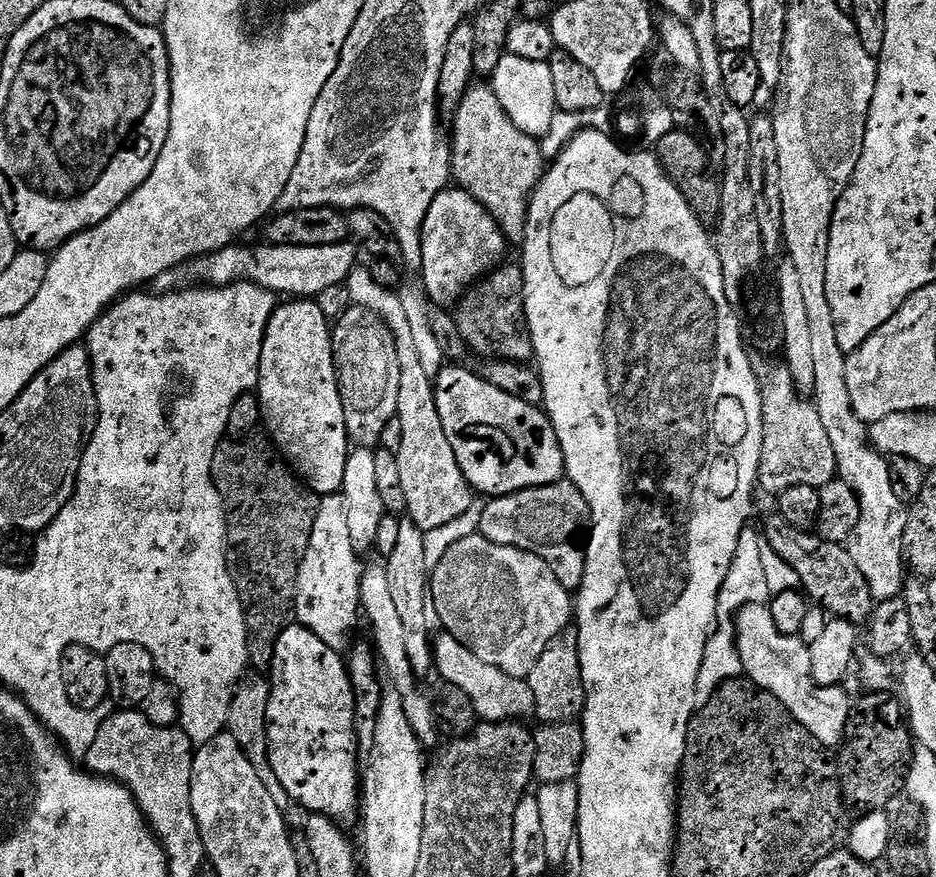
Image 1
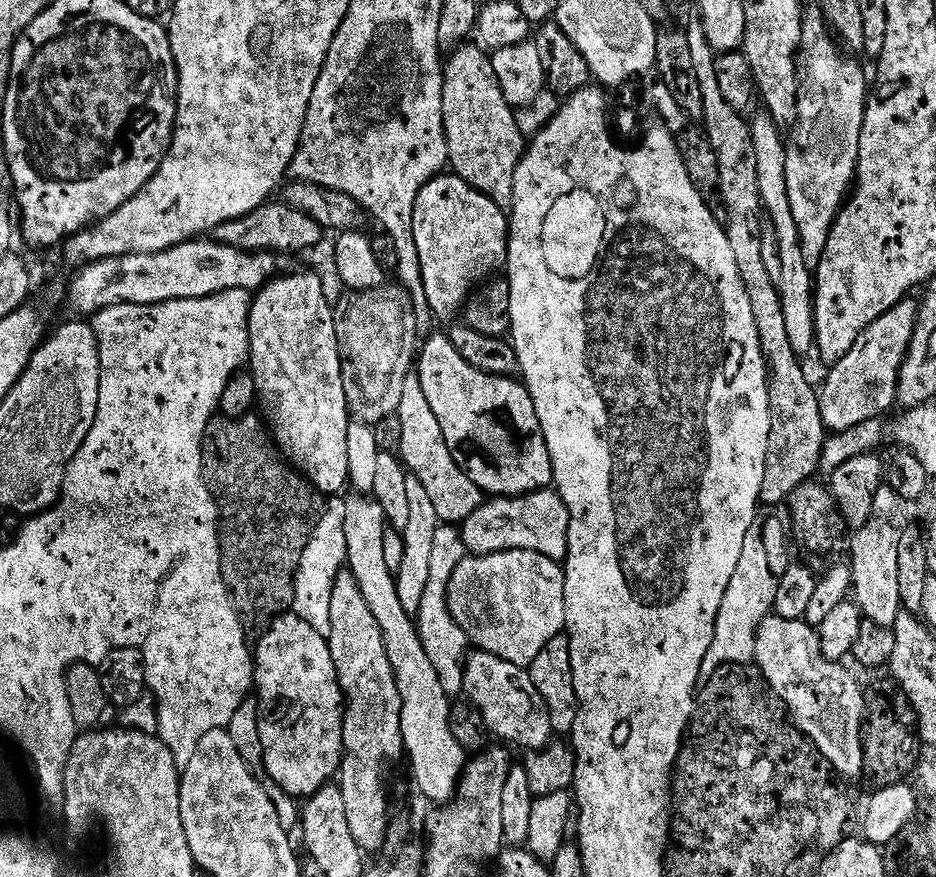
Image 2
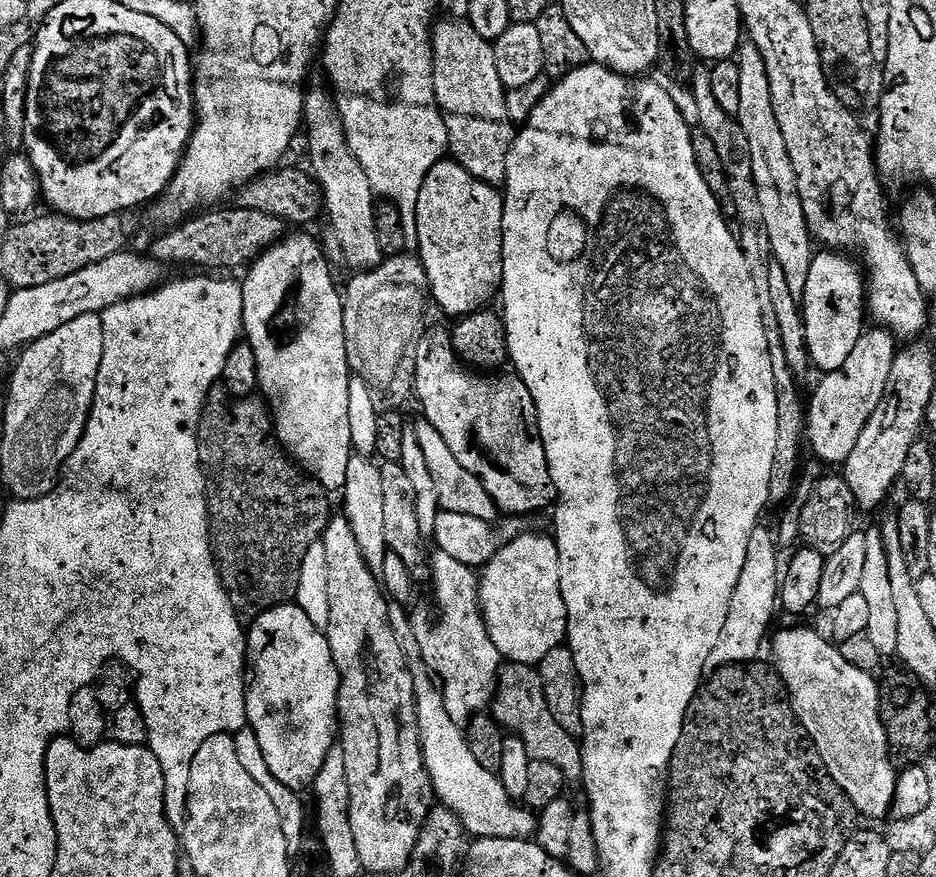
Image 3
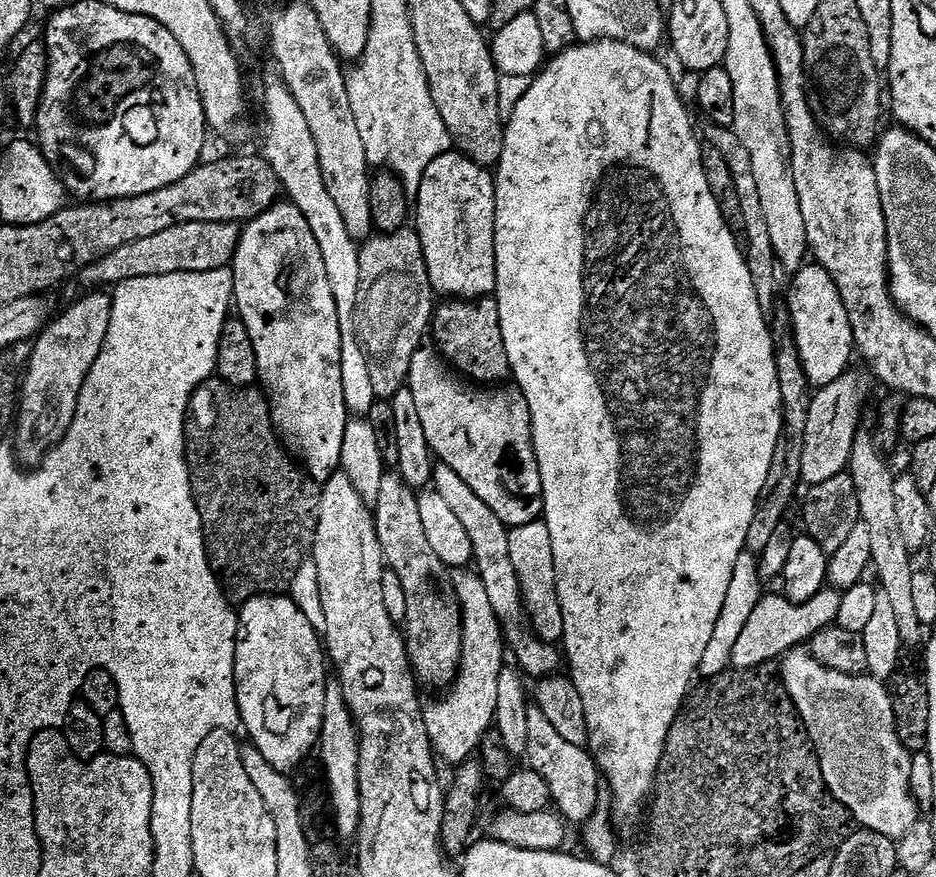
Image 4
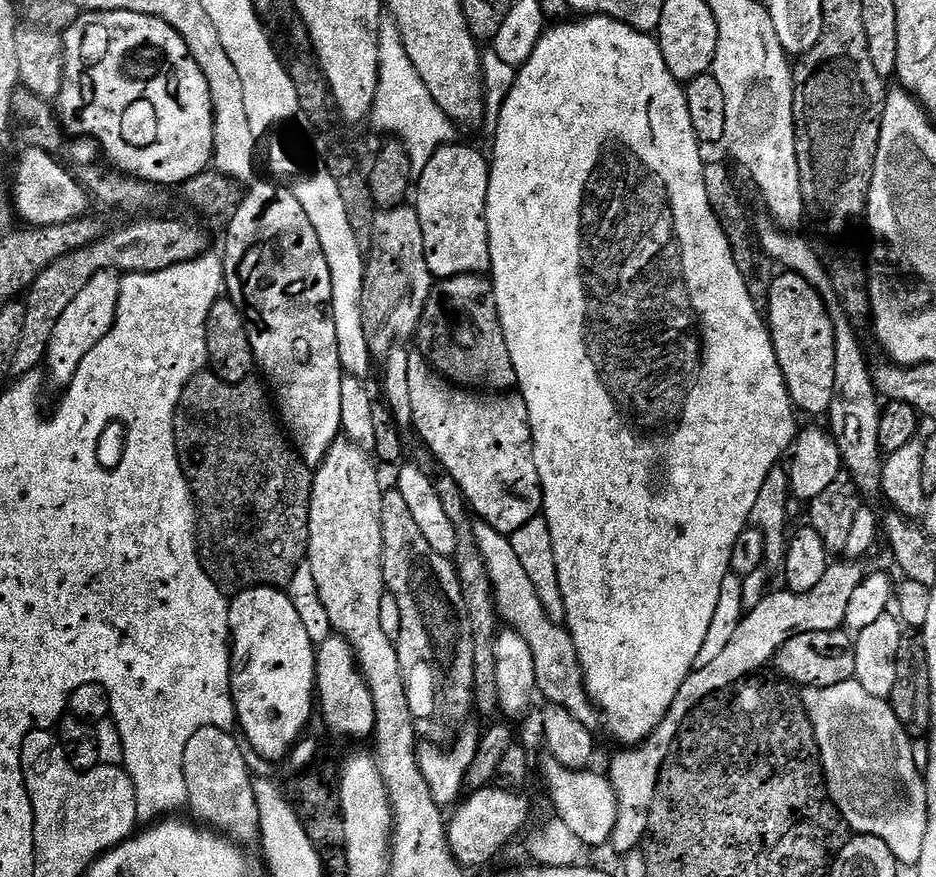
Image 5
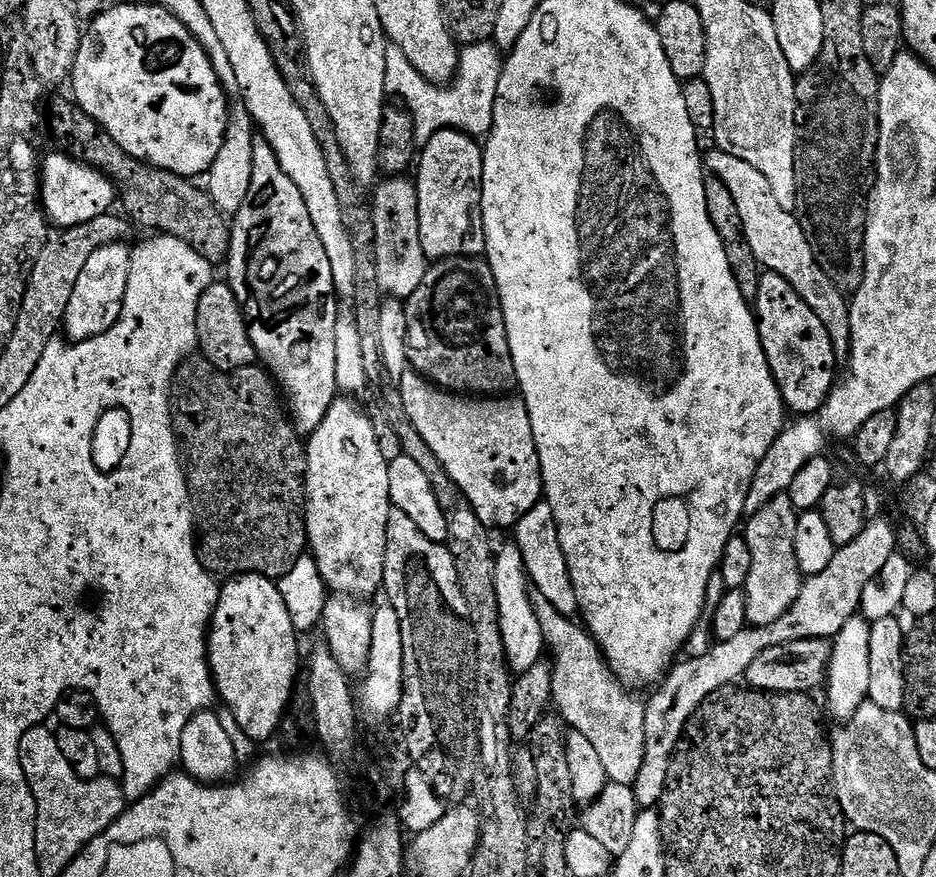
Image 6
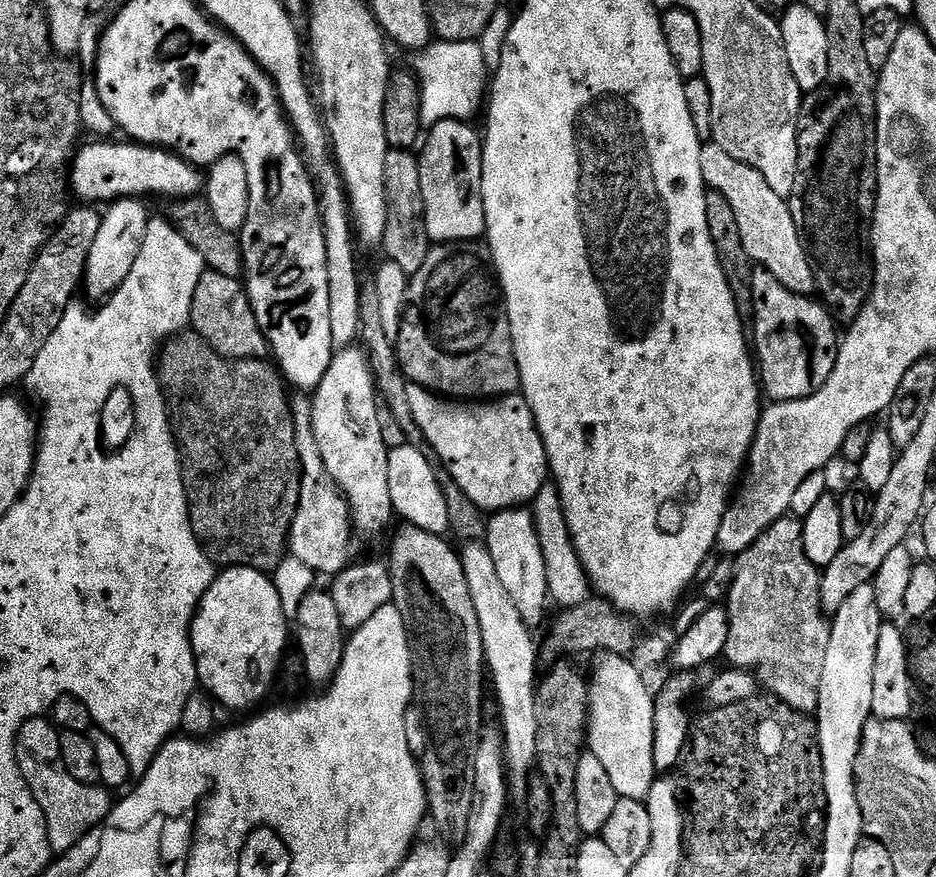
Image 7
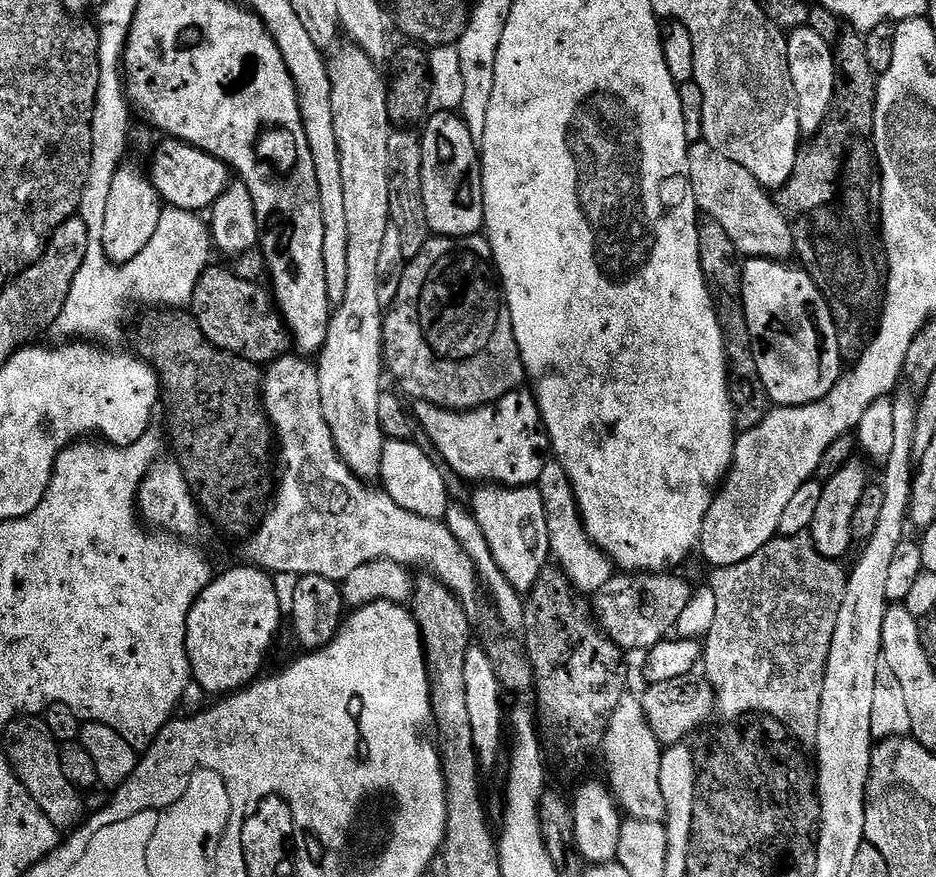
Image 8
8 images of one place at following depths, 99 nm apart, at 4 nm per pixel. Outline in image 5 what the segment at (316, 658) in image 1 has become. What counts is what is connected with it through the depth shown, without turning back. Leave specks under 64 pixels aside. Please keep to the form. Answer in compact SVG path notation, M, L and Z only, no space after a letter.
M248 588L244 592L235 593L231 597L228 606L228 618L230 620L230 630L232 631L232 701L236 707L236 719L239 731L244 731L243 739L248 739L247 747L257 752L264 760L280 760L291 753L298 741L305 735L304 727L308 724L312 712L314 716L314 701L317 699L316 691L316 649L317 645L312 643L310 634L306 634L306 626L302 626L302 618L298 618L298 610L294 610L294 602L289 598L287 591L279 588Z

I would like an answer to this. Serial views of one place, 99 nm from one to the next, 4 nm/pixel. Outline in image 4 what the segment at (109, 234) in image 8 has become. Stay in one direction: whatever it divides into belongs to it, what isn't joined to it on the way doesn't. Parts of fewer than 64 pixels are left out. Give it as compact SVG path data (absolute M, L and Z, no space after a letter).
M92 290L84 295L88 296L70 305L35 337L28 369L22 372L18 407L14 413L14 451L17 461L28 470L41 464L46 453L62 442L70 430L78 408L78 394L82 394L82 382L86 374L90 374L90 366L94 366L98 354L102 354L106 330L110 330L111 295L104 290Z

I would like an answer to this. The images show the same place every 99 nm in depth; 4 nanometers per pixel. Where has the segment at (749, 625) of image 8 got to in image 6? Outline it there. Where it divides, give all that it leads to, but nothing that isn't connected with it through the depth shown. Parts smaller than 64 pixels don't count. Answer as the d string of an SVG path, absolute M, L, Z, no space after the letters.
M786 494L770 498L770 502L766 502L766 506L762 506L762 510L753 512L747 517L742 528L742 537L749 544L751 553L750 576L746 578L743 586L746 604L745 618L749 625L764 628L767 624L780 620L782 614L786 614L794 606L794 602L800 593L800 587L805 582L805 577L800 574L798 557L794 555L794 538L797 531L798 513L794 502L790 502L790 498Z

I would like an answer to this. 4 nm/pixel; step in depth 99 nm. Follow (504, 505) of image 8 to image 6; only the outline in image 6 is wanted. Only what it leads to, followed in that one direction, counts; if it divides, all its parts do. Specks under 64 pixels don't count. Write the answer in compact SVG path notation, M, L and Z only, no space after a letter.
M508 542L495 549L496 569L494 570L494 584L497 588L498 614L500 628L505 642L505 654L511 671L521 674L530 670L535 663L542 660L546 652L542 628L538 626L538 614L534 614L532 592L528 571L524 568L522 550L514 542Z

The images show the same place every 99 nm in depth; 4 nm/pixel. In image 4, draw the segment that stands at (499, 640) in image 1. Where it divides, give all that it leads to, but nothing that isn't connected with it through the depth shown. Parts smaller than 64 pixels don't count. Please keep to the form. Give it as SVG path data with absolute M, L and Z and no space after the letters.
M543 519L530 522L526 526L518 526L509 531L510 562L514 566L514 574L518 576L520 593L528 613L532 631L541 640L560 642L564 638L562 622L562 606L558 602L558 586L554 570L554 546L550 546L550 530Z

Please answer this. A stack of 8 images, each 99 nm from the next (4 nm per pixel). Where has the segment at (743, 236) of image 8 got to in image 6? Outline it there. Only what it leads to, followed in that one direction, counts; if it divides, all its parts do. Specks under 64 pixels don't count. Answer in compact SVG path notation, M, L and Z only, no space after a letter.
M714 148L705 155L704 161L705 169L711 175L718 177L722 182L726 182L730 195L738 206L738 214L742 217L744 240L750 242L750 250L754 250L754 258L758 258L761 269L774 274L782 274L782 278L786 278L786 282L790 282L790 286L794 286L794 290L800 295L802 302L806 302L806 306L810 306L810 310L814 310L814 314L818 314L822 326L826 326L826 334L830 334L830 342L834 346L837 361L847 361L852 351L849 297L840 292L838 286L834 286L834 282L830 282L830 278L826 278L826 270L822 270L822 266L818 266L814 250L810 246L795 212L782 210L778 198L774 195L773 188L770 187L770 182L766 182L766 177L750 163L743 161L742 158L737 158L732 154L726 154L725 151Z

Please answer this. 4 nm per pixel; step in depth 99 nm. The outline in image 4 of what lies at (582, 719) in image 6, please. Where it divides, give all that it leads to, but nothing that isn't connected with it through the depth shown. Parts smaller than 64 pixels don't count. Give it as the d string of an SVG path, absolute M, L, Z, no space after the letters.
M437 463L432 474L432 484L434 491L442 494L446 506L450 506L450 510L458 517L458 522L462 522L470 537L474 572L486 586L487 597L490 598L494 614L500 620L507 647L516 651L515 663L519 671L525 677L533 676L533 681L536 682L546 676L557 675L562 668L562 652L555 643L541 640L532 631L520 593L518 576L514 574L514 566L510 562L509 528L504 525L502 518L498 518L498 514L494 514L494 510L490 510L490 506L486 506L486 502L482 502L482 498L478 498L478 494L474 494L474 490L470 490L470 486L466 486L466 482L462 482L462 478L458 478L458 474L454 474L454 470L450 470L450 466Z

